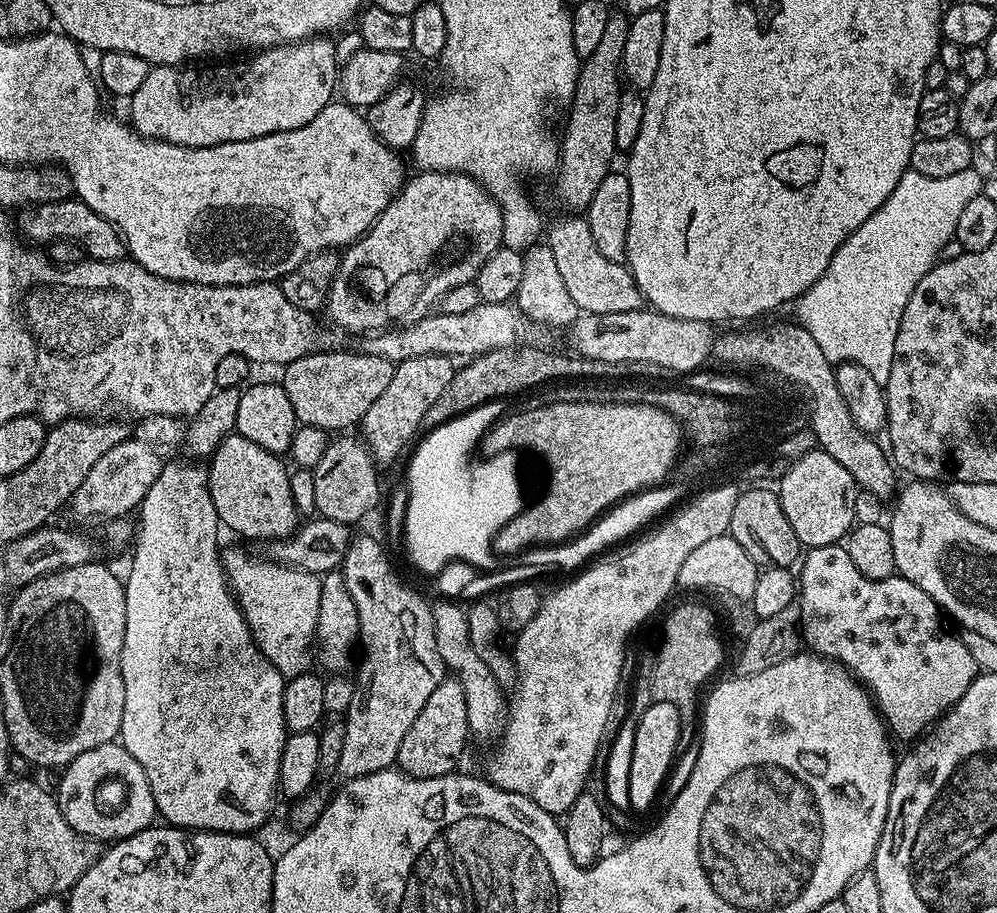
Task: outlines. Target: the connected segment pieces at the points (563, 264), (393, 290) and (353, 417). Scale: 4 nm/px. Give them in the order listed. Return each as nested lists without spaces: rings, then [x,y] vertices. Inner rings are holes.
[[[564,215],[568,216],[547,225],[546,243],[550,246],[550,250],[554,250],[558,271],[566,291],[570,293],[570,298],[574,298],[576,309],[581,313],[589,312],[590,314],[622,314],[641,311],[646,301],[627,267],[618,262],[610,262],[610,258],[603,256],[602,250],[594,246],[594,238],[590,238],[590,226],[583,215]]]
[[[420,172],[396,193],[369,232],[343,249],[340,268],[328,292],[326,313],[337,324],[333,325],[345,333],[375,334],[393,326],[418,322],[429,315],[454,286],[475,281],[490,254],[502,247],[503,229],[500,204],[483,184],[461,172]]]
[[[321,350],[311,352],[309,356],[298,358],[294,362],[283,365],[282,383],[286,395],[290,398],[290,406],[294,406],[294,414],[300,424],[306,426],[318,426],[329,434],[339,433],[341,430],[348,430],[351,424],[359,425],[364,419],[366,410],[378,402],[382,390],[390,386],[392,377],[393,361],[386,358],[371,356],[359,350],[353,352],[336,352],[340,350]]]

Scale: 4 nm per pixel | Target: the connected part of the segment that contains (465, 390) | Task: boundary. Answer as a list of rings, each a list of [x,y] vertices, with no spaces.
[[[517,346],[515,348],[499,348],[493,352],[483,352],[480,356],[471,357],[468,364],[457,367],[454,378],[450,378],[450,386],[442,390],[438,402],[426,410],[426,418],[422,418],[421,429],[425,433],[436,427],[458,418],[468,411],[492,401],[503,401],[503,396],[512,396],[515,392],[524,392],[535,384],[544,384],[547,380],[556,380],[559,376],[612,376],[618,372],[617,365],[607,364],[601,360],[586,360],[579,354],[572,356],[555,356],[552,352],[535,352],[532,348]]]

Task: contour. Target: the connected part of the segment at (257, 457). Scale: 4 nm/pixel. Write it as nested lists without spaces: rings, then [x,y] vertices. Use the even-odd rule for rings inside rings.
[[[238,434],[227,436],[216,447],[210,459],[207,461],[208,485],[210,486],[210,498],[214,498],[214,510],[218,510],[218,518],[225,529],[237,532],[248,540],[284,540],[292,535],[301,523],[302,517],[296,511],[294,495],[291,493],[291,478],[289,469],[284,469],[284,464],[279,455],[270,450],[262,450],[250,438],[242,438]]]

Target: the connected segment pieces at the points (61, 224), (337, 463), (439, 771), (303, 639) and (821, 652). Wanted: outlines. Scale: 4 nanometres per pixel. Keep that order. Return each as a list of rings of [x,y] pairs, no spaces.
[[[79,198],[34,204],[25,207],[19,213],[19,216],[19,235],[33,245],[47,246],[54,240],[69,240],[77,244],[79,248],[84,249],[85,257],[94,260],[125,259],[124,240],[120,237],[114,225],[102,214],[94,214],[94,210],[90,210],[90,206],[83,204]]]
[[[340,434],[329,443],[318,466],[311,469],[314,478],[314,506],[325,520],[356,526],[363,516],[368,516],[380,500],[380,476],[378,465],[372,458],[363,439],[356,440],[352,434]]]
[[[445,678],[426,698],[426,706],[422,706],[422,714],[414,718],[414,726],[406,730],[406,738],[402,738],[402,746],[398,746],[395,767],[419,780],[450,776],[457,771],[460,759],[464,756],[464,747],[470,741],[468,718],[466,716],[466,694],[460,681]]]
[[[225,547],[222,552],[224,575],[228,578],[228,587],[240,603],[244,621],[252,631],[252,640],[268,661],[285,676],[301,676],[314,664],[314,641],[318,622],[318,598],[322,598],[321,577],[315,572],[303,572],[297,568],[288,568],[275,560],[251,556],[240,548]]]
[[[843,543],[827,544],[826,546],[807,549],[807,551],[803,553],[802,563],[799,565],[799,568],[798,611],[800,613],[800,630],[803,643],[807,645],[807,647],[809,644],[809,646],[812,647],[809,649],[811,649],[815,655],[839,662],[856,677],[857,681],[860,681],[864,685],[865,689],[874,693],[875,703],[878,705],[887,727],[891,729],[893,733],[896,731],[902,739],[913,739],[912,741],[915,741],[921,734],[927,733],[953,704],[957,704],[962,698],[962,694],[966,694],[966,690],[970,690],[970,686],[976,681],[978,675],[978,669],[974,662],[974,654],[970,654],[970,650],[966,650],[964,640],[961,639],[961,637],[958,638],[954,633],[947,632],[947,630],[944,629],[944,624],[940,621],[940,616],[942,617],[941,609],[937,608],[935,602],[930,598],[930,594],[926,594],[921,588],[914,586],[914,582],[910,582],[906,577],[899,574],[891,576],[890,578],[882,578],[881,580],[866,578],[858,571],[858,566],[854,566],[854,562],[850,562],[850,554]]]

